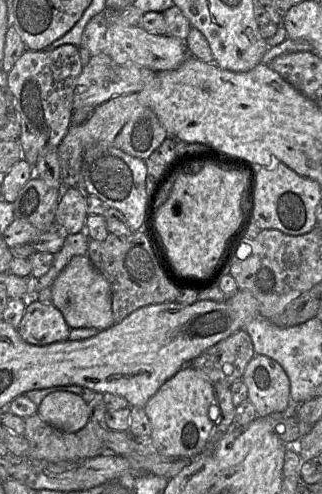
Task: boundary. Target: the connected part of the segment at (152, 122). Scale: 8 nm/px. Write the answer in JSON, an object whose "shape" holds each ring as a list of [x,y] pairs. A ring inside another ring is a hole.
{"shape":[[[137,93],[113,98],[96,107],[84,123],[71,125],[57,147],[62,172],[62,188],[82,190],[83,154],[93,144],[110,143],[131,156],[146,160],[168,136],[155,113],[140,103]]]}

